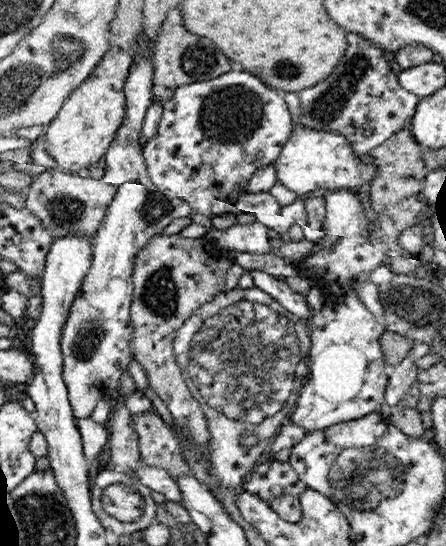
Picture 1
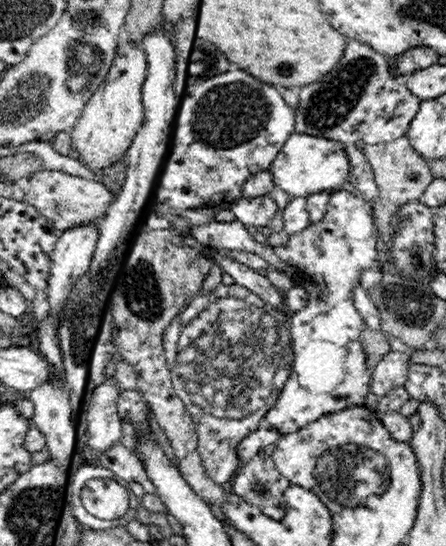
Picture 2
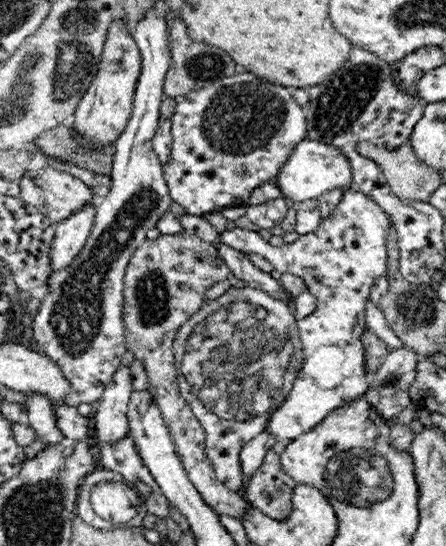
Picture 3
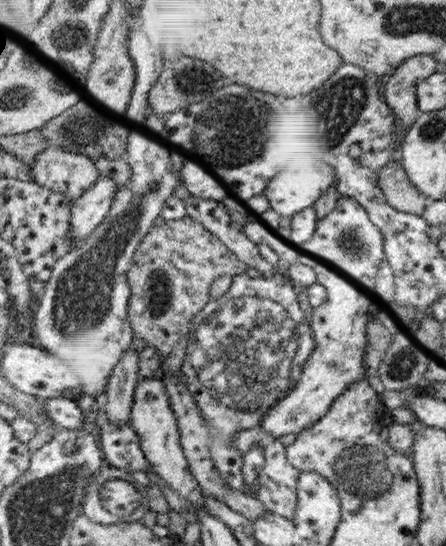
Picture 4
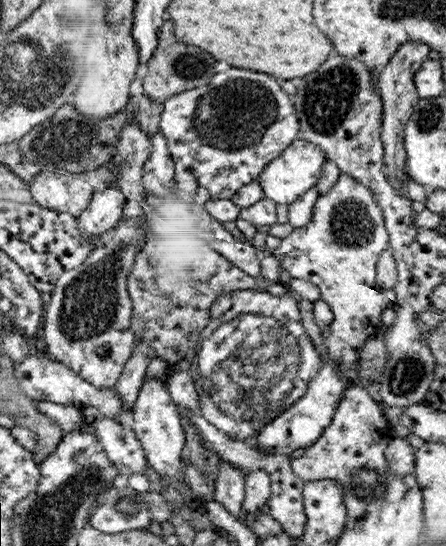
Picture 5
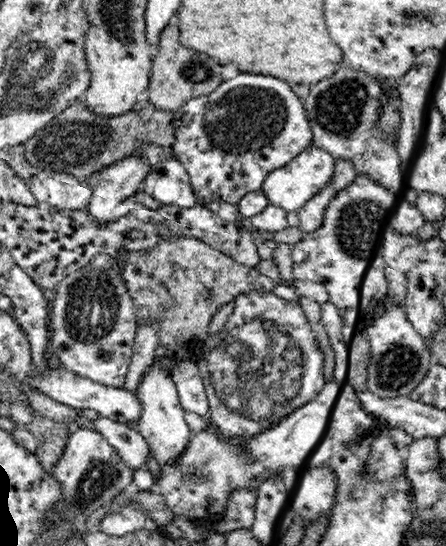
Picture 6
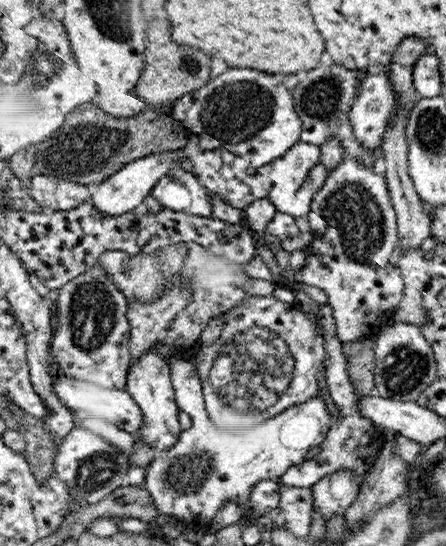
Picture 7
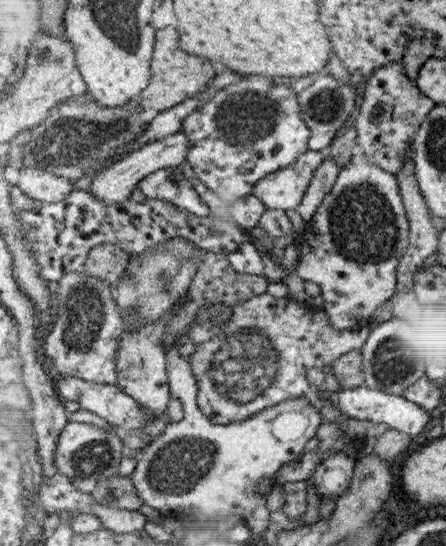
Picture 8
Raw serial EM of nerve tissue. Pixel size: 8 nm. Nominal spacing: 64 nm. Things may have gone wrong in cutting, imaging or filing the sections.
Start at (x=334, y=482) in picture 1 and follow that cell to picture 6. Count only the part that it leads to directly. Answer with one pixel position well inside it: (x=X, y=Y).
(x=369, y=525)

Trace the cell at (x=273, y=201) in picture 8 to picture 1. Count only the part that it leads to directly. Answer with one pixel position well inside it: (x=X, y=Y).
(x=311, y=162)

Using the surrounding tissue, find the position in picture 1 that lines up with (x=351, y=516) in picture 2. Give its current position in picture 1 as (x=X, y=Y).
(x=366, y=520)

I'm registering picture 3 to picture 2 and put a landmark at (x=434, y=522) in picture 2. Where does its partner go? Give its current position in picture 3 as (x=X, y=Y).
(x=438, y=523)

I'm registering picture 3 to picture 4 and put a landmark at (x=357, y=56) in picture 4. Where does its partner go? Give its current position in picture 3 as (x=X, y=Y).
(x=364, y=47)

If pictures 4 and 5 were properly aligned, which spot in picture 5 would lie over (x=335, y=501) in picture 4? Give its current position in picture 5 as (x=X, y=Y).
(x=340, y=512)

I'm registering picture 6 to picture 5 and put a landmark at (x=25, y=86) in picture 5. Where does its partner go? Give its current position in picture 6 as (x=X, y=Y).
(x=33, y=90)

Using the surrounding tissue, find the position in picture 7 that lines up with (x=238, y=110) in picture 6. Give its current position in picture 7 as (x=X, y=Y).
(x=229, y=103)

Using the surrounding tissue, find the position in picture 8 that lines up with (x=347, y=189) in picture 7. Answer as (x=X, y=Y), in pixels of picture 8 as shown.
(x=356, y=195)

